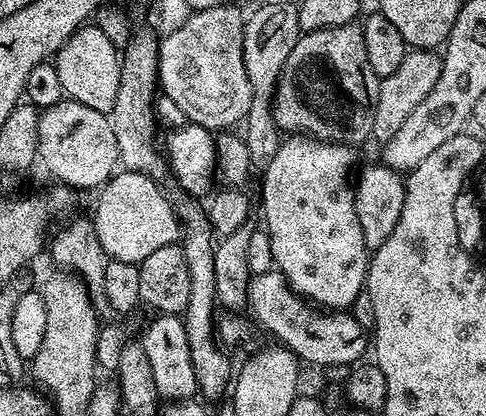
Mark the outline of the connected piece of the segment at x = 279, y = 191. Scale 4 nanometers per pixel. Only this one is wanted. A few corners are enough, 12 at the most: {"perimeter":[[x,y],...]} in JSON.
{"perimeter":[[290,136],[262,179],[274,265],[346,312],[368,247],[351,147]]}

